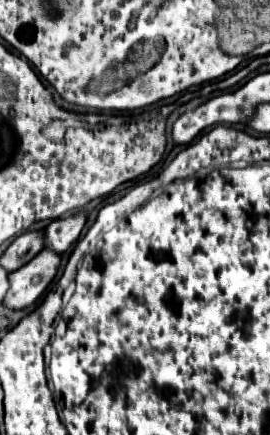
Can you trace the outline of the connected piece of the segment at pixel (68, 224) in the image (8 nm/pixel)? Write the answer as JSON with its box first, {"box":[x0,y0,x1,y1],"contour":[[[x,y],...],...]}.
{"box":[45,213,87,253],"contour":[[[75,213],[69,217],[55,219],[47,229],[45,229],[45,247],[53,247],[59,253],[67,251],[81,235],[81,229],[87,223],[87,213]]]}

